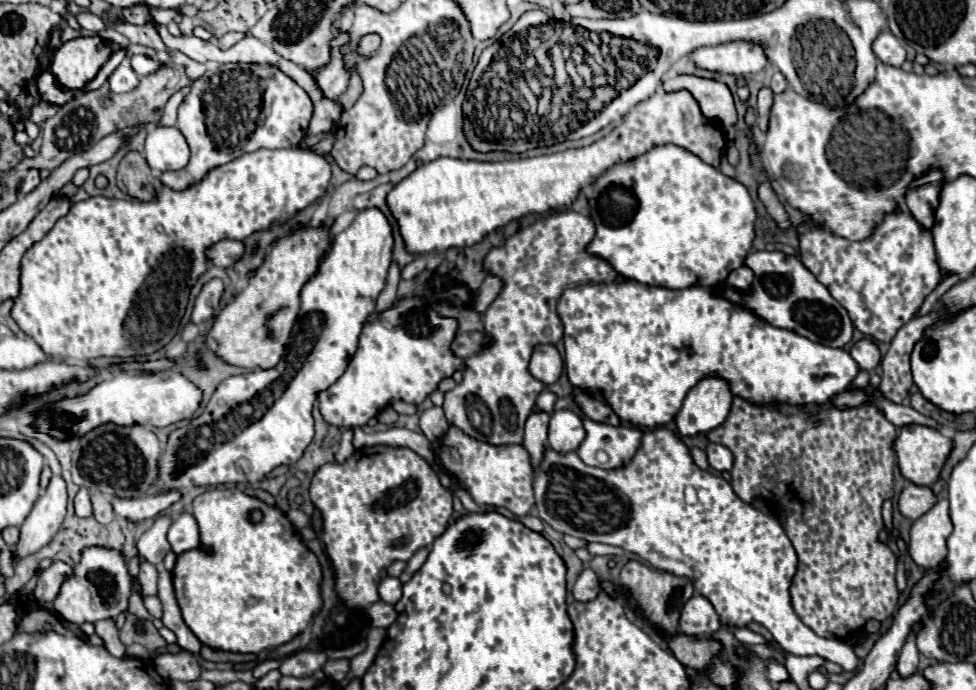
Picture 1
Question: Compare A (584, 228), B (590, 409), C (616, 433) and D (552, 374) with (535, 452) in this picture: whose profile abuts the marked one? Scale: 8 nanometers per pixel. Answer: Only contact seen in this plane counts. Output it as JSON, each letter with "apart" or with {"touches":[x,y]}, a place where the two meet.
{"A":{"touches":[524,426]},"B":"apart","C":"apart","D":"apart"}

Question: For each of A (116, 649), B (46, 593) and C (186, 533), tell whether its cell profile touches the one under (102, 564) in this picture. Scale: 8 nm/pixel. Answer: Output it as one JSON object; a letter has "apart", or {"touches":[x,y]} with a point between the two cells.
{"A":{"touches":[103,618]},"B":{"touches":[61,586]},"C":"apart"}

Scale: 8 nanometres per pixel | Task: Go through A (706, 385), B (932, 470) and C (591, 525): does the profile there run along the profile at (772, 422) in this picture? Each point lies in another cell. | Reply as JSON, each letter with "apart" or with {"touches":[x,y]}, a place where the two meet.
{"A":{"touches":[724,420]},"B":{"touches":[892,444]},"C":{"touches":[791,585]}}

